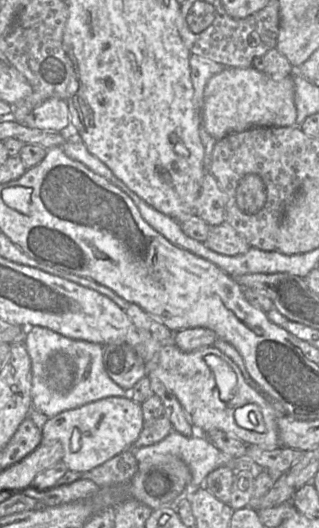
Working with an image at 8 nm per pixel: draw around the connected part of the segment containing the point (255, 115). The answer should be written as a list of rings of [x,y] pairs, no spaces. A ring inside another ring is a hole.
[[[254,67],[225,68],[210,78],[204,89],[201,122],[215,140],[251,128],[292,127],[296,116],[294,82],[291,76],[274,80]]]

